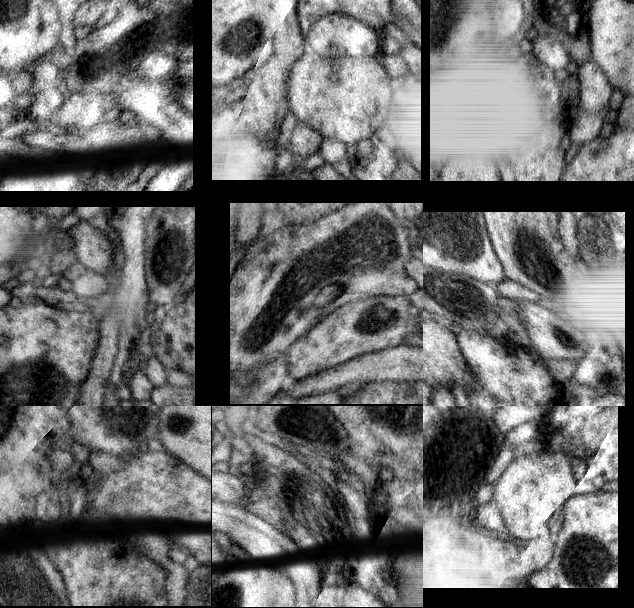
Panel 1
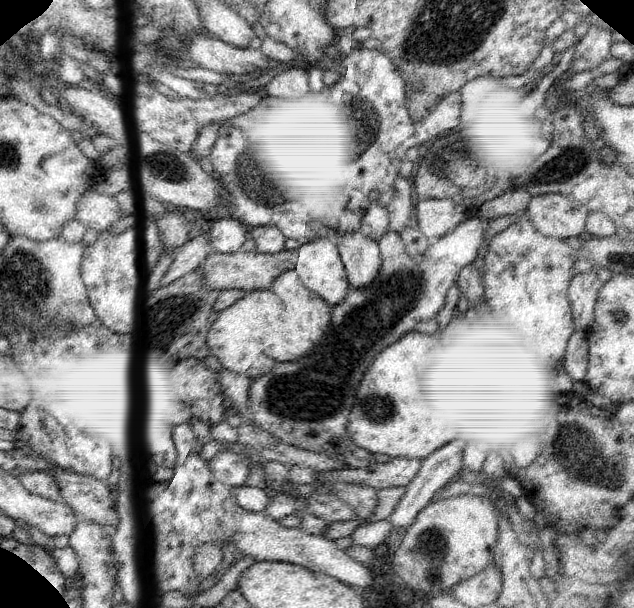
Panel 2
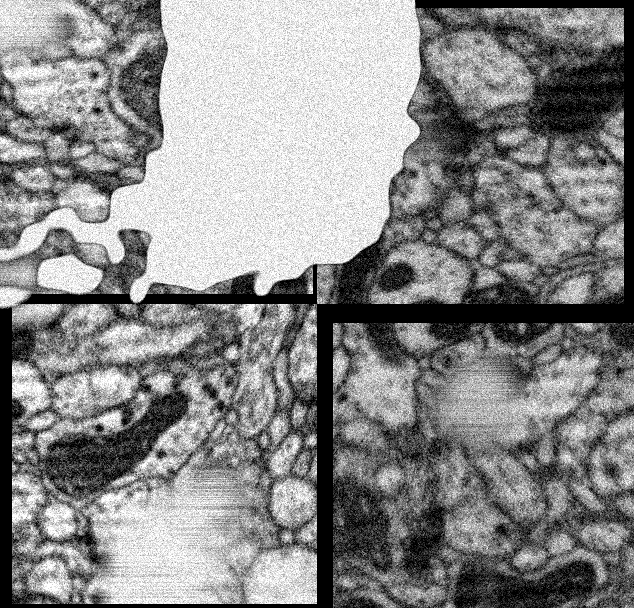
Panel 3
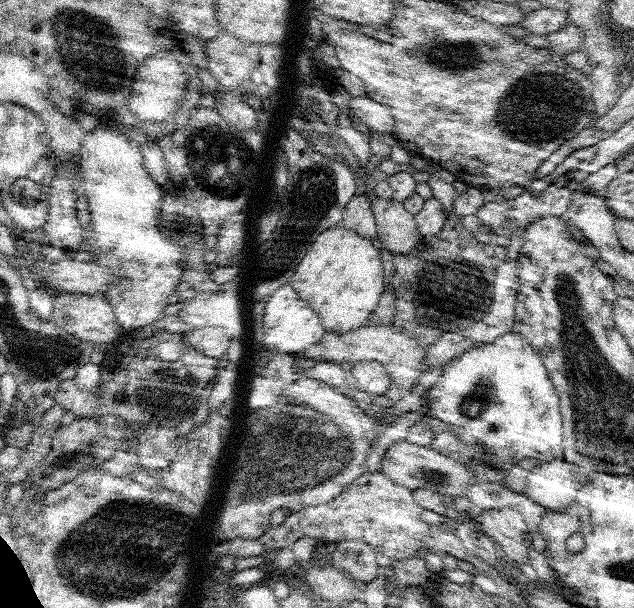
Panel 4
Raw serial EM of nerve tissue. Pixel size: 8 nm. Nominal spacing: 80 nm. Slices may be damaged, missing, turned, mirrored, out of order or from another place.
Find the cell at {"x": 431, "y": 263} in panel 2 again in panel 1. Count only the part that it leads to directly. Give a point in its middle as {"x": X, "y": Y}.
{"x": 260, "y": 109}

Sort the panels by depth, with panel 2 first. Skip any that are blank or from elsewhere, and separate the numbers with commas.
2, 4, 3, 1

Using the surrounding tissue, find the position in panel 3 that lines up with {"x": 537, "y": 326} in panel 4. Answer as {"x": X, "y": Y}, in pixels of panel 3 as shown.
{"x": 162, "y": 457}

